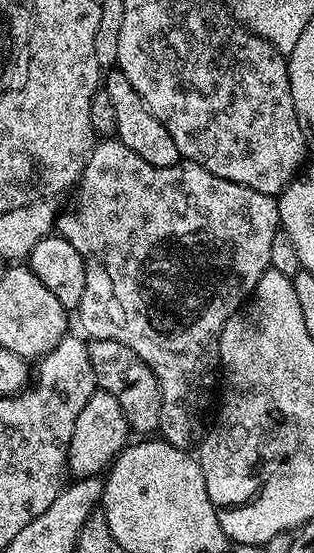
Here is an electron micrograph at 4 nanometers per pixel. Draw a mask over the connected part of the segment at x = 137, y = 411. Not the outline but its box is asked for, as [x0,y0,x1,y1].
[88,339,161,434]

